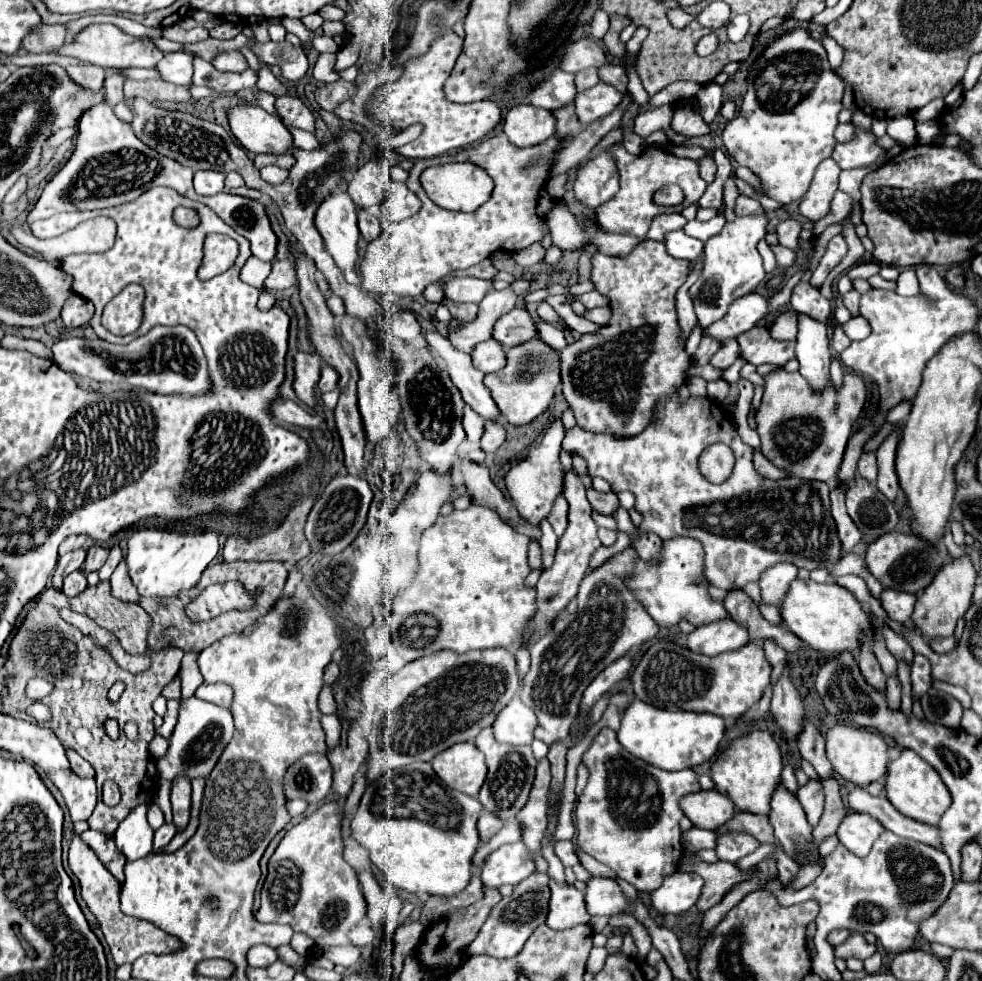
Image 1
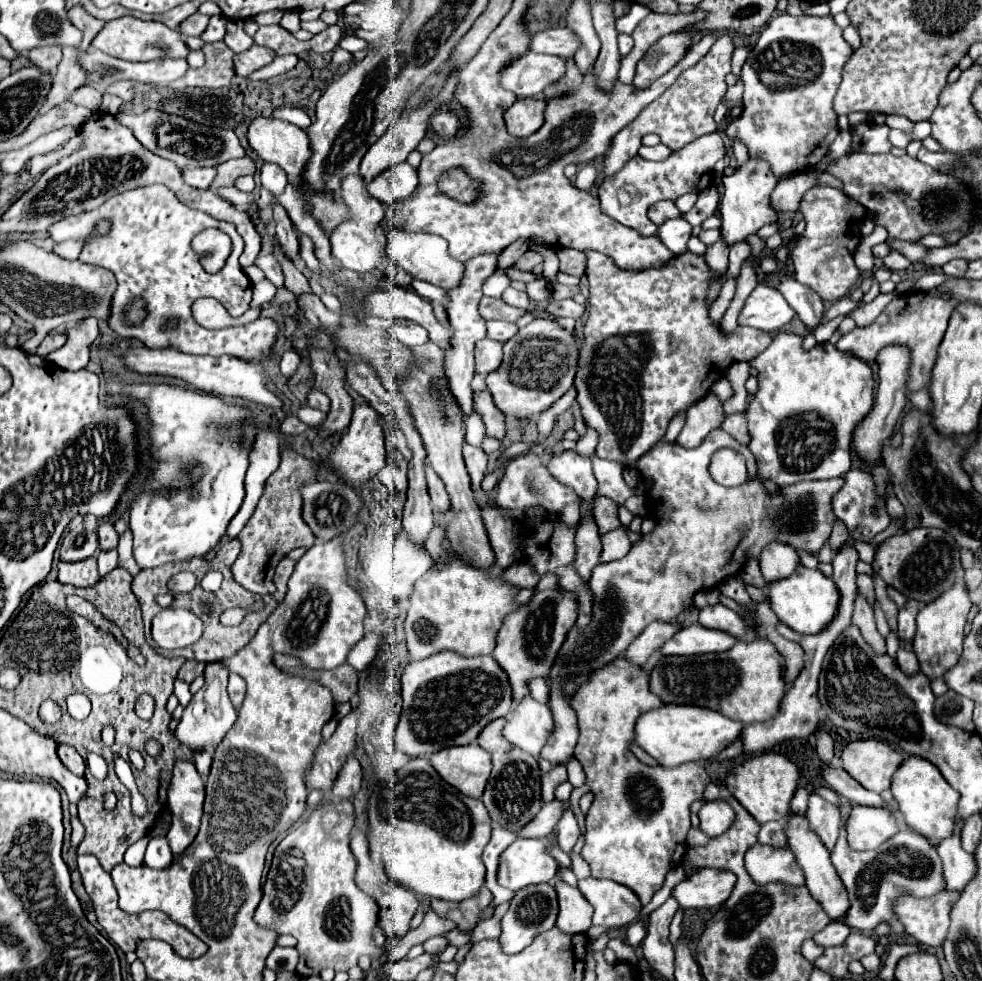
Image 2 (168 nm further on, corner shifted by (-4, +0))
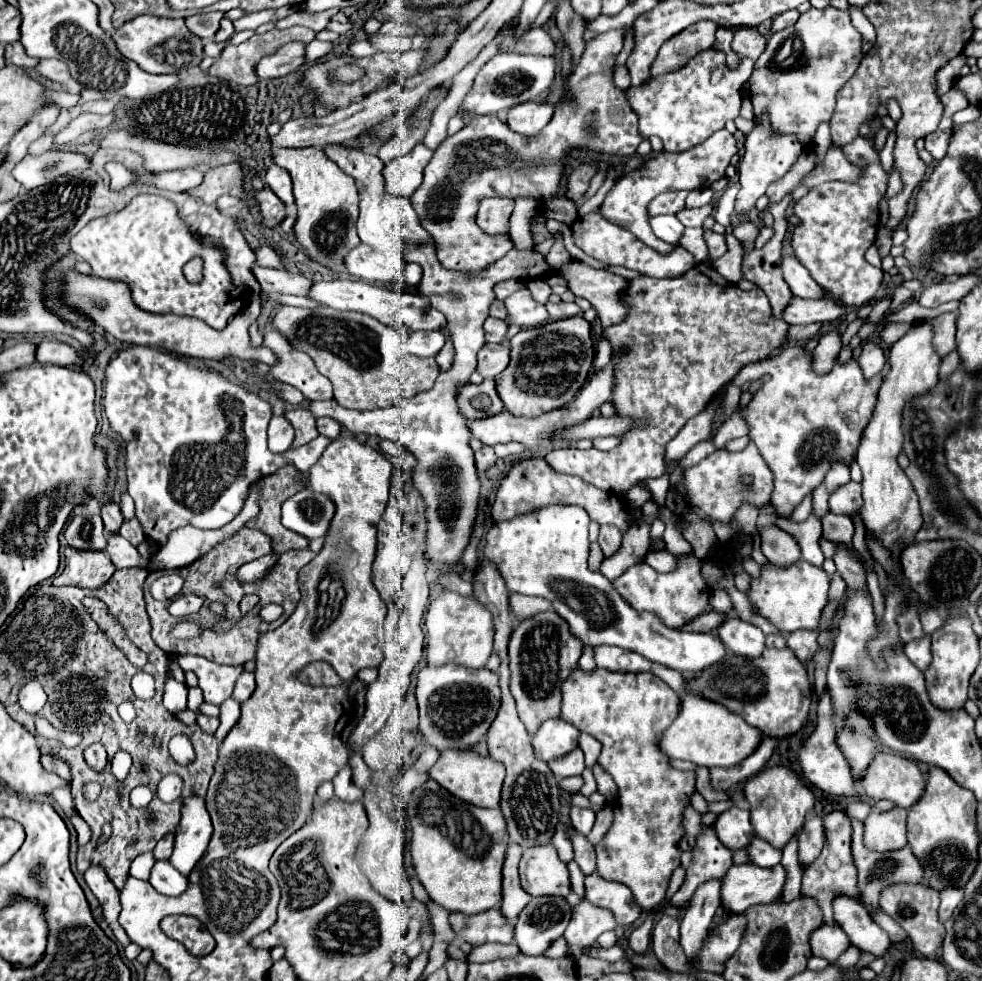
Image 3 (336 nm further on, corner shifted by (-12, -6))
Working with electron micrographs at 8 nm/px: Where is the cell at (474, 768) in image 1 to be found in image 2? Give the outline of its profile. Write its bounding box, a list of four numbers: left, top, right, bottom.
[431,744,491,798]

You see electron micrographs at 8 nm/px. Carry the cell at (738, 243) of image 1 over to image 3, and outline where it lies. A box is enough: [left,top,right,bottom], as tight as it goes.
[731,114,803,226]

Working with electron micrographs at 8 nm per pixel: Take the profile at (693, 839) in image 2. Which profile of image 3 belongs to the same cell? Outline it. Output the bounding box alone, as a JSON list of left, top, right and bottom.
[681,806,703,836]

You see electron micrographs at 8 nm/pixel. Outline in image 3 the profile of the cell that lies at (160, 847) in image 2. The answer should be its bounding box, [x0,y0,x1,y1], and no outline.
[149,862,187,896]

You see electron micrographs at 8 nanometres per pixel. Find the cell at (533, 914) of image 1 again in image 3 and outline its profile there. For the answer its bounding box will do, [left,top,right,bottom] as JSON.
[515,898,571,956]

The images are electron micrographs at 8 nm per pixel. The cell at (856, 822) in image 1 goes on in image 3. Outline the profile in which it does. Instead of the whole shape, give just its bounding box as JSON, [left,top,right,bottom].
[865,808,907,852]

